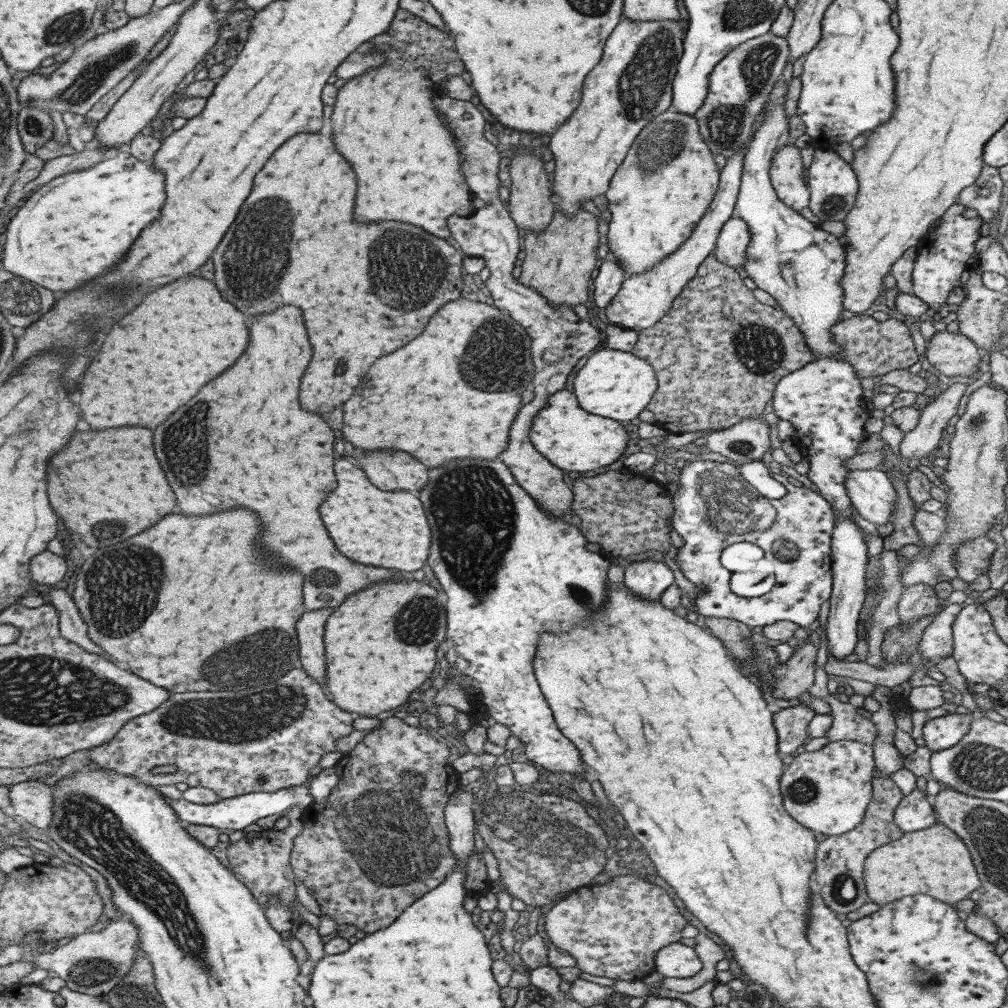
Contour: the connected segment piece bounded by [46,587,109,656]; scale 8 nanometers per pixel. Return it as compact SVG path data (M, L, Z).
M49 587L46 594L50 598L49 603L60 612L60 626L64 636L85 650L109 656L109 653L89 636L89 625L85 622L74 597L69 596L67 590Z

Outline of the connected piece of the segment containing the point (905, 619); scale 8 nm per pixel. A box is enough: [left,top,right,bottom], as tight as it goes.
[897,584,939,626]

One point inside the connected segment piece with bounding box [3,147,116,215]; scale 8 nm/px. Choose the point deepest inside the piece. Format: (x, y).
(53, 168)

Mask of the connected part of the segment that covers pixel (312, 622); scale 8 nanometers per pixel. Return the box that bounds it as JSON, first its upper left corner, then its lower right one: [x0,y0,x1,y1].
[298,608,333,686]

